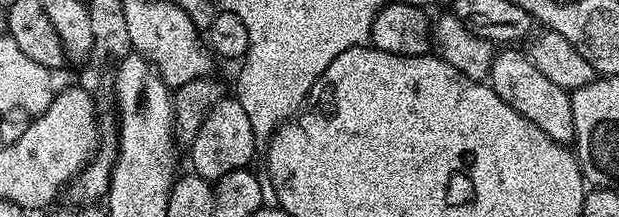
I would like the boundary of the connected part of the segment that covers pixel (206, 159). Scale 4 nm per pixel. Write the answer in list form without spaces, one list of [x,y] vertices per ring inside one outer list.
[[[223,97],[209,112],[188,148],[193,162],[192,174],[210,181],[227,177],[227,173],[246,170],[259,147],[259,141],[251,129],[251,120],[236,97]]]

